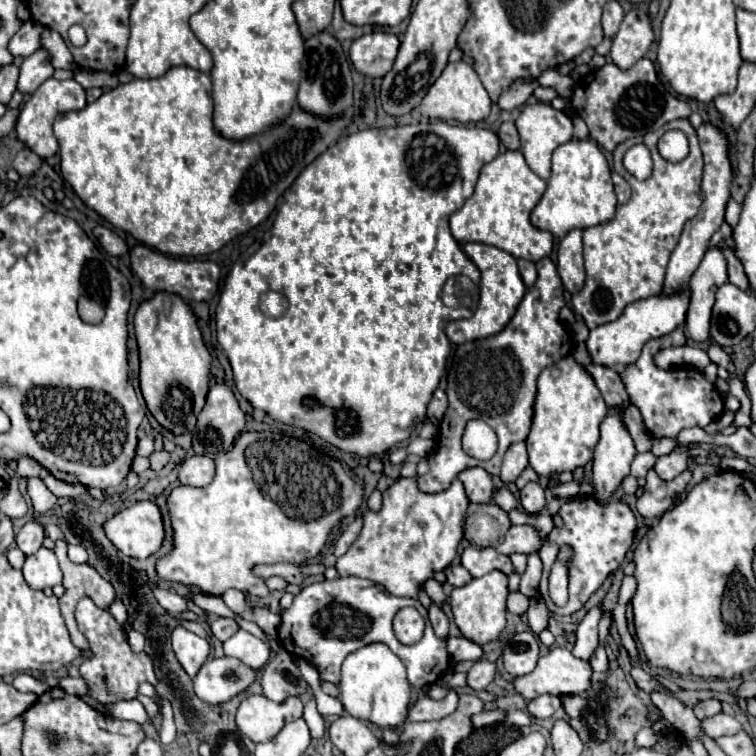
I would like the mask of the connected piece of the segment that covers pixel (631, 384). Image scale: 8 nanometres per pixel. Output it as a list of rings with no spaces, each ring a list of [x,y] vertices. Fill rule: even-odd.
[[[677,328],[675,332],[649,340],[643,346],[643,352],[639,356],[639,360],[635,364],[625,366],[625,370],[619,374],[625,390],[629,394],[629,402],[633,406],[639,408],[641,418],[645,422],[647,432],[651,434],[651,438],[675,438],[681,430],[685,428],[693,428],[693,426],[701,426],[705,428],[709,422],[713,422],[715,418],[719,418],[719,414],[723,414],[723,398],[719,396],[717,402],[717,390],[713,384],[709,384],[703,376],[703,372],[699,370],[665,370],[655,366],[653,358],[659,350],[663,348],[673,348],[673,346],[683,346],[685,344],[685,330]],[[713,392],[715,392],[715,402],[713,402]]]

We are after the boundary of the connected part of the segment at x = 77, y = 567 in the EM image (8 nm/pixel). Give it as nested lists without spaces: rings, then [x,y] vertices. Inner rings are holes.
[[[57,540],[55,548],[53,548],[59,566],[63,570],[63,586],[65,586],[65,594],[59,598],[61,604],[61,614],[65,618],[65,624],[69,628],[71,634],[71,642],[81,648],[87,650],[89,644],[85,640],[85,636],[79,632],[77,624],[74,623],[74,612],[77,602],[87,596],[91,598],[99,608],[109,610],[109,606],[115,600],[115,590],[111,588],[111,584],[107,580],[103,580],[89,564],[73,564],[67,558],[67,542],[65,540]]]

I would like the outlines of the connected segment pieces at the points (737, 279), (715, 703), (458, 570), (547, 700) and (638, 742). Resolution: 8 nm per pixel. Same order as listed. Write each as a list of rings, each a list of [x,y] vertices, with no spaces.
[[[719,244],[719,250],[725,254],[725,260],[727,260],[727,266],[729,266],[729,282],[751,294],[747,276],[745,276],[745,272],[743,272],[743,266],[741,266],[741,262],[735,258],[735,254],[731,252],[731,248],[729,248],[727,244]]]
[[[705,700],[705,702],[699,704],[697,716],[707,718],[707,716],[715,716],[715,714],[719,714],[719,712],[721,712],[721,702],[719,702],[719,700]]]
[[[453,564],[445,570],[445,576],[447,576],[447,582],[453,584],[453,586],[463,586],[463,584],[469,584],[473,580],[473,576],[469,574],[469,570],[465,570],[461,564]]]
[[[543,694],[543,696],[537,696],[535,700],[529,702],[529,714],[533,718],[549,718],[553,716],[553,712],[557,712],[561,708],[561,698],[559,696],[549,696],[549,694]]]
[[[647,726],[647,728],[643,728],[643,730],[635,736],[635,746],[637,746],[637,748],[649,748],[655,740],[657,740],[657,734]]]

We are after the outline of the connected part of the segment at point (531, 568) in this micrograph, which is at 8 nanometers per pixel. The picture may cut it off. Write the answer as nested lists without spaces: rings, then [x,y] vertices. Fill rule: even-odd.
[[[537,554],[531,556],[531,560],[527,562],[527,570],[525,574],[521,576],[521,592],[527,596],[527,598],[533,598],[537,594],[537,584],[539,584],[539,578],[541,578],[541,558]]]

